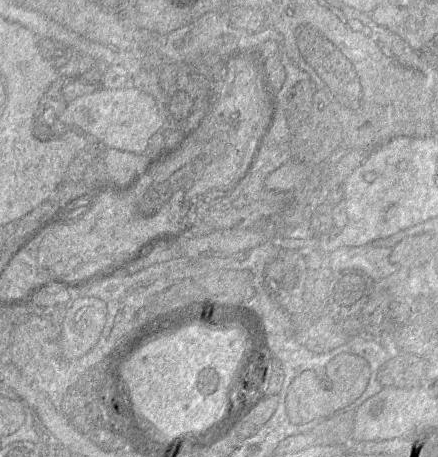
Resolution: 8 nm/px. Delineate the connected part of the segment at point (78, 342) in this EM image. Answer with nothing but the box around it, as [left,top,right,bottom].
[59,296,106,359]

